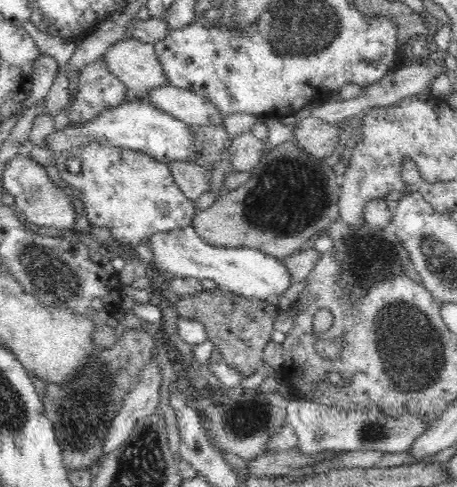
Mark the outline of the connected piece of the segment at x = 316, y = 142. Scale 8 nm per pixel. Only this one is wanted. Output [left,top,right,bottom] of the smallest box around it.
[293,115,341,159]

